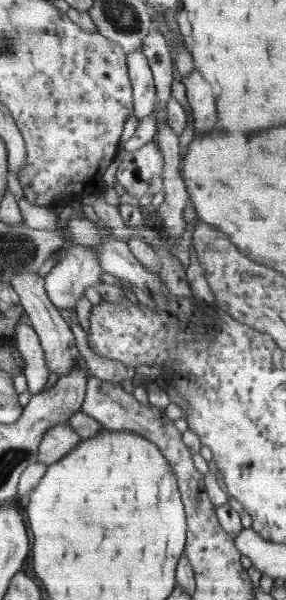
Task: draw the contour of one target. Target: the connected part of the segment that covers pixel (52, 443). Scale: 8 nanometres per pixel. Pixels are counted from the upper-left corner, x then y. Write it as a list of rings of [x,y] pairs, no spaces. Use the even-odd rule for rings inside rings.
[[[59,425],[49,429],[43,436],[39,449],[39,462],[48,467],[57,464],[63,457],[67,457],[83,441],[83,438],[70,425]]]

